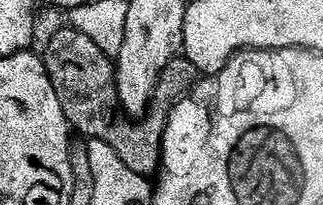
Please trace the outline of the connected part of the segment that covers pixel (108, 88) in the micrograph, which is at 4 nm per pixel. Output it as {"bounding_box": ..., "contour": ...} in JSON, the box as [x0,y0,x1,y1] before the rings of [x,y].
{"bounding_box":[43,27,199,178],"contour":[[[66,27],[55,37],[53,45],[43,53],[45,68],[48,76],[51,77],[52,87],[56,95],[64,104],[64,115],[68,119],[70,128],[77,134],[81,133],[82,138],[99,141],[111,146],[116,151],[118,157],[125,163],[131,171],[146,178],[152,178],[161,167],[161,146],[164,143],[166,125],[169,123],[170,113],[173,112],[175,105],[182,102],[186,95],[193,91],[199,81],[199,72],[197,67],[183,55],[173,59],[171,65],[165,70],[165,74],[160,79],[160,85],[156,87],[153,94],[153,100],[150,103],[149,110],[142,118],[142,121],[134,121],[127,117],[122,117],[119,112],[120,103],[117,93],[117,74],[116,66],[110,56],[107,56],[95,41],[88,38],[72,27]]]}

